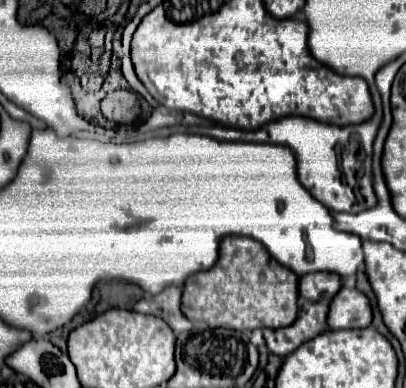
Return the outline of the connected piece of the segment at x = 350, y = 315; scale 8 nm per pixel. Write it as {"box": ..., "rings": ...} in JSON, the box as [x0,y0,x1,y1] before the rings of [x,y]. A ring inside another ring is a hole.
{"box":[327,287,371,329],"rings":[[[341,287],[329,305],[327,325],[329,329],[361,329],[371,325],[371,319],[369,299],[357,289]]]}

